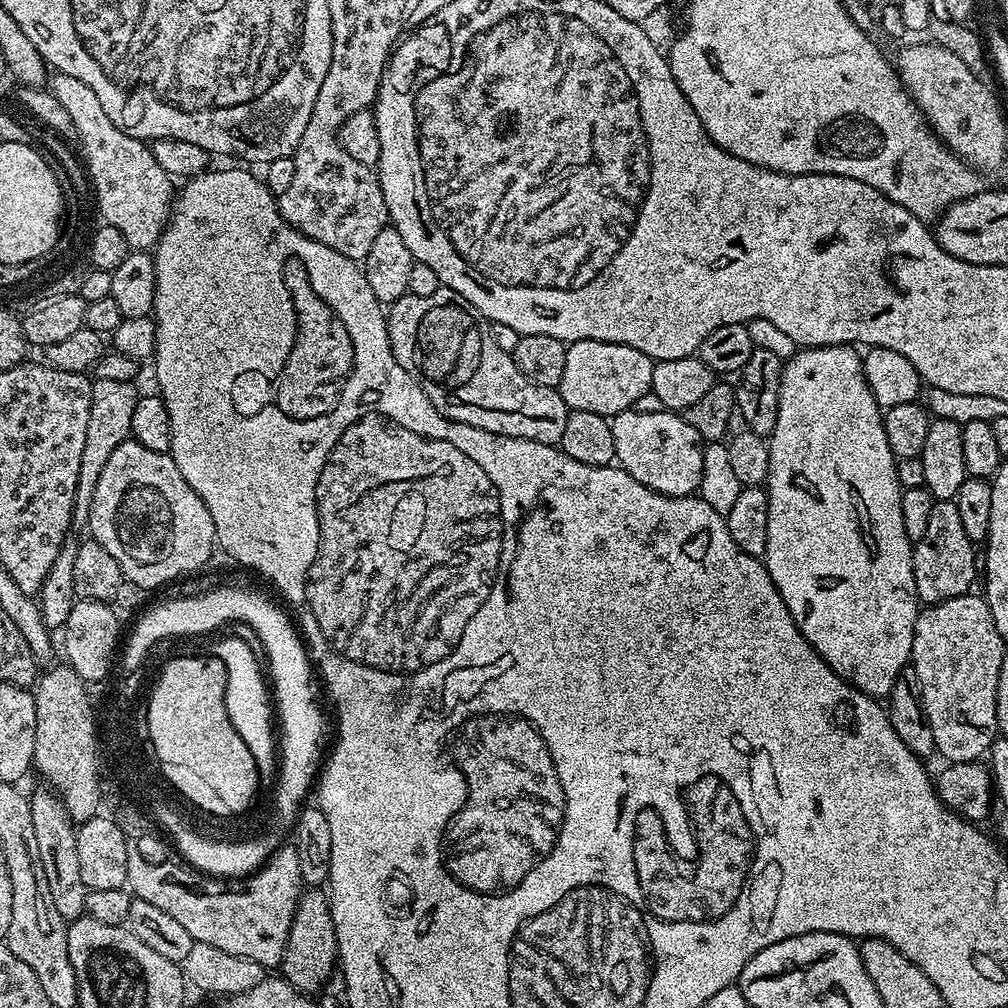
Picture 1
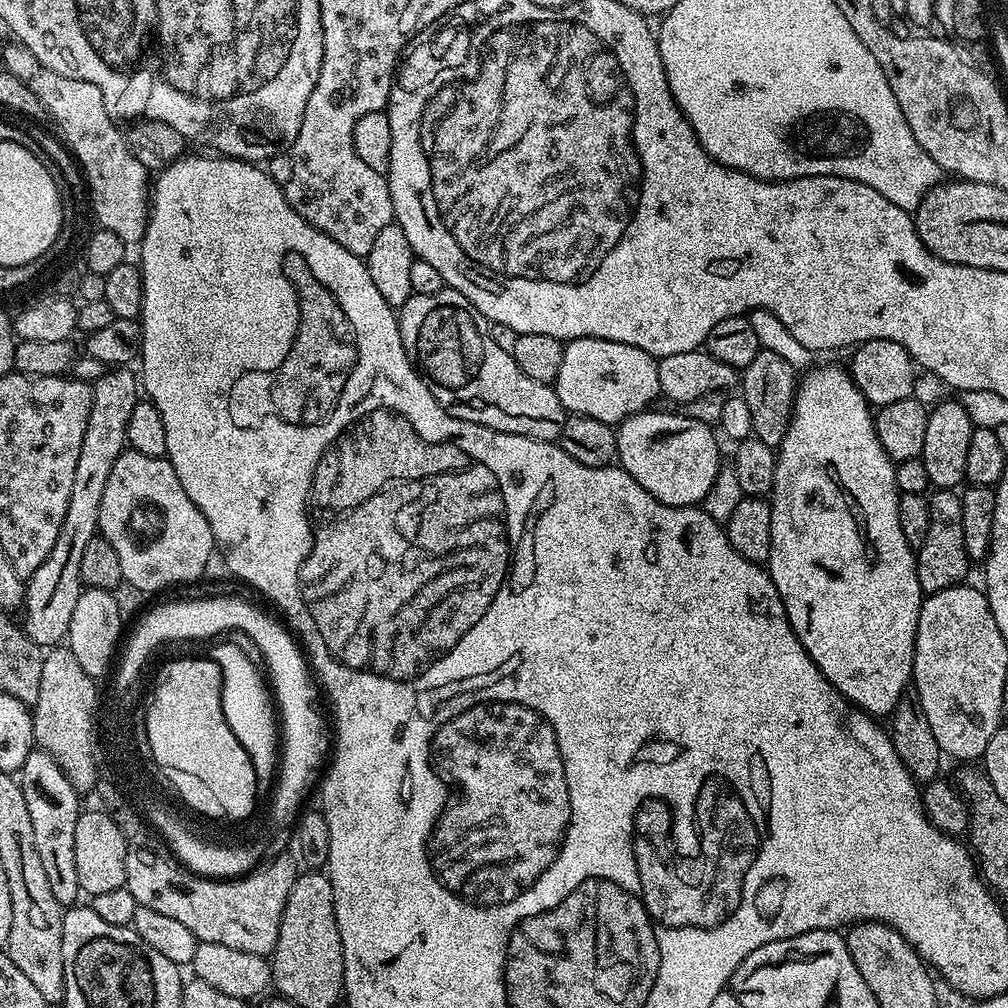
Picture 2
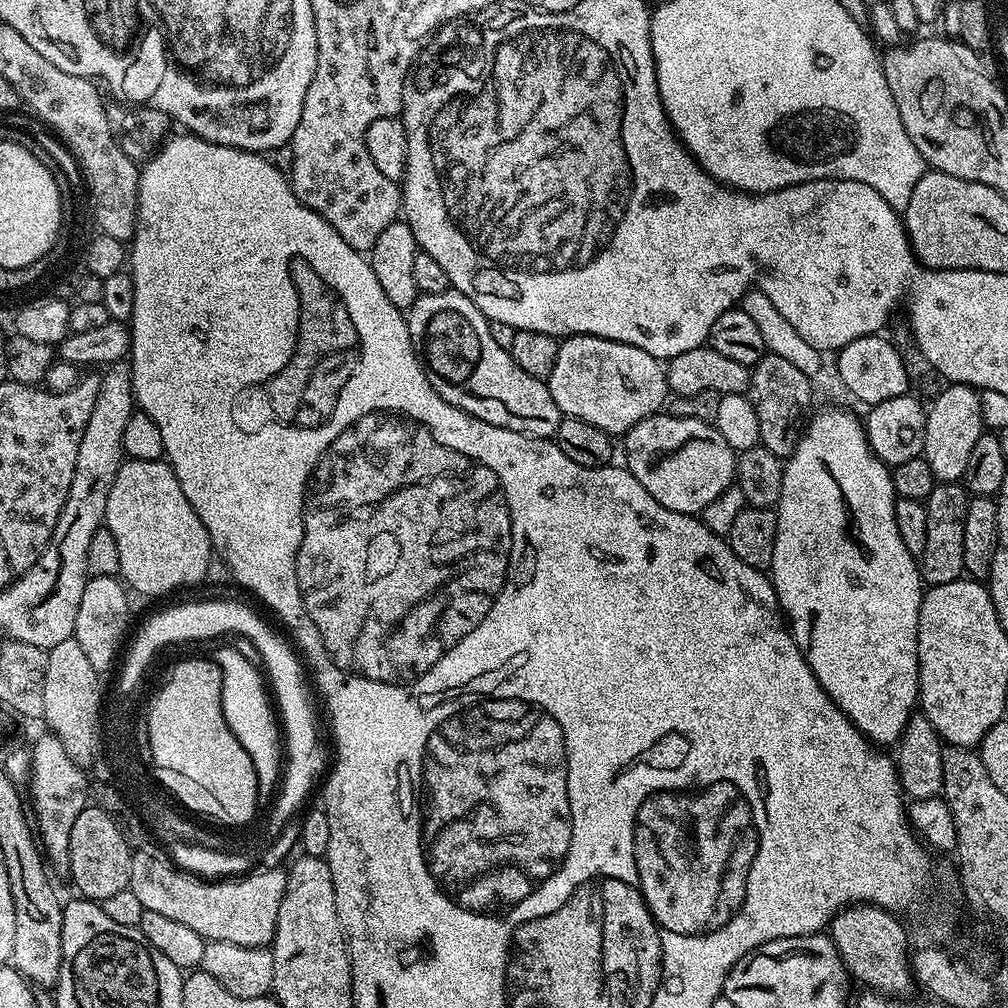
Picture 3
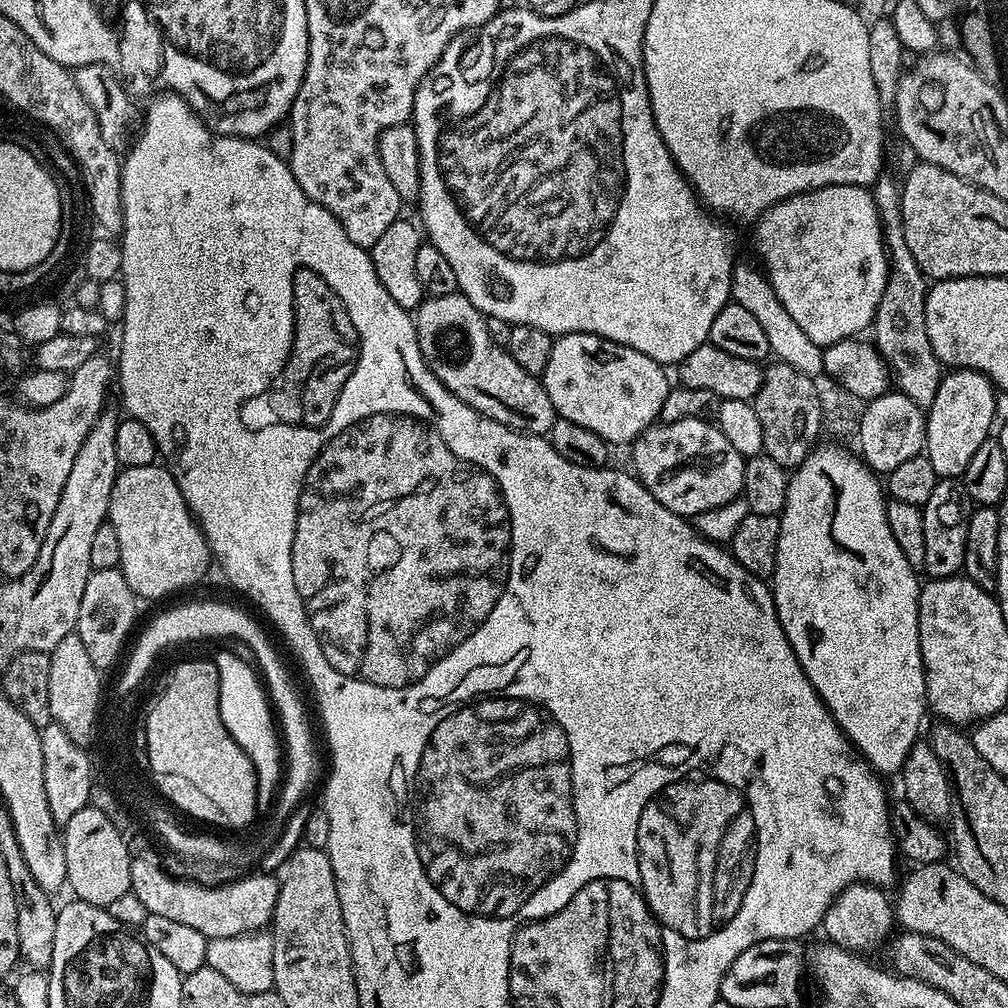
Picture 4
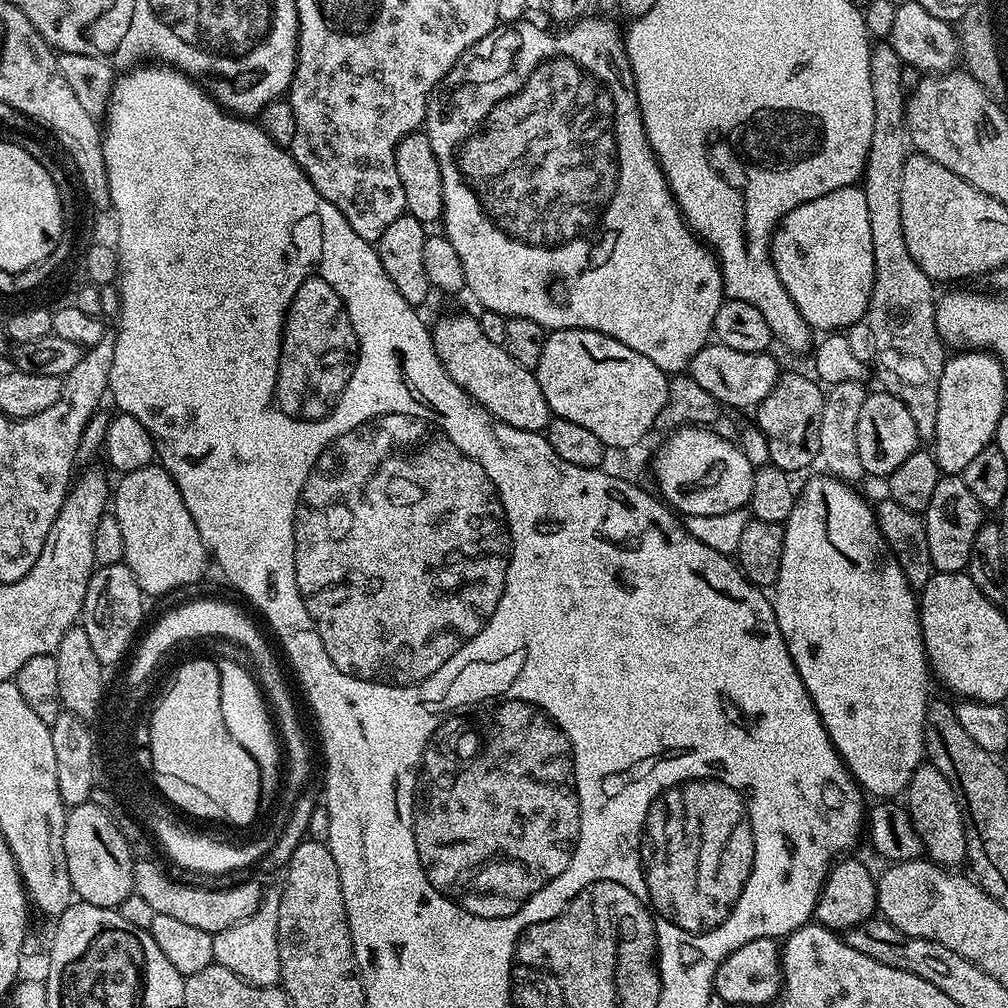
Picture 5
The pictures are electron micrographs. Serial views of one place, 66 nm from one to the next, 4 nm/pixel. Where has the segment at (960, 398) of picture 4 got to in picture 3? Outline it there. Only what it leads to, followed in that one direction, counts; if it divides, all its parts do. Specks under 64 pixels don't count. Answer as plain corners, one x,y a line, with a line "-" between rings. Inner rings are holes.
949,383
927,405
926,442
922,453
924,460
930,462
937,481
960,482
966,474
970,454
974,451
974,442
983,436
986,427
983,420
983,408
980,405
981,393
967,384

